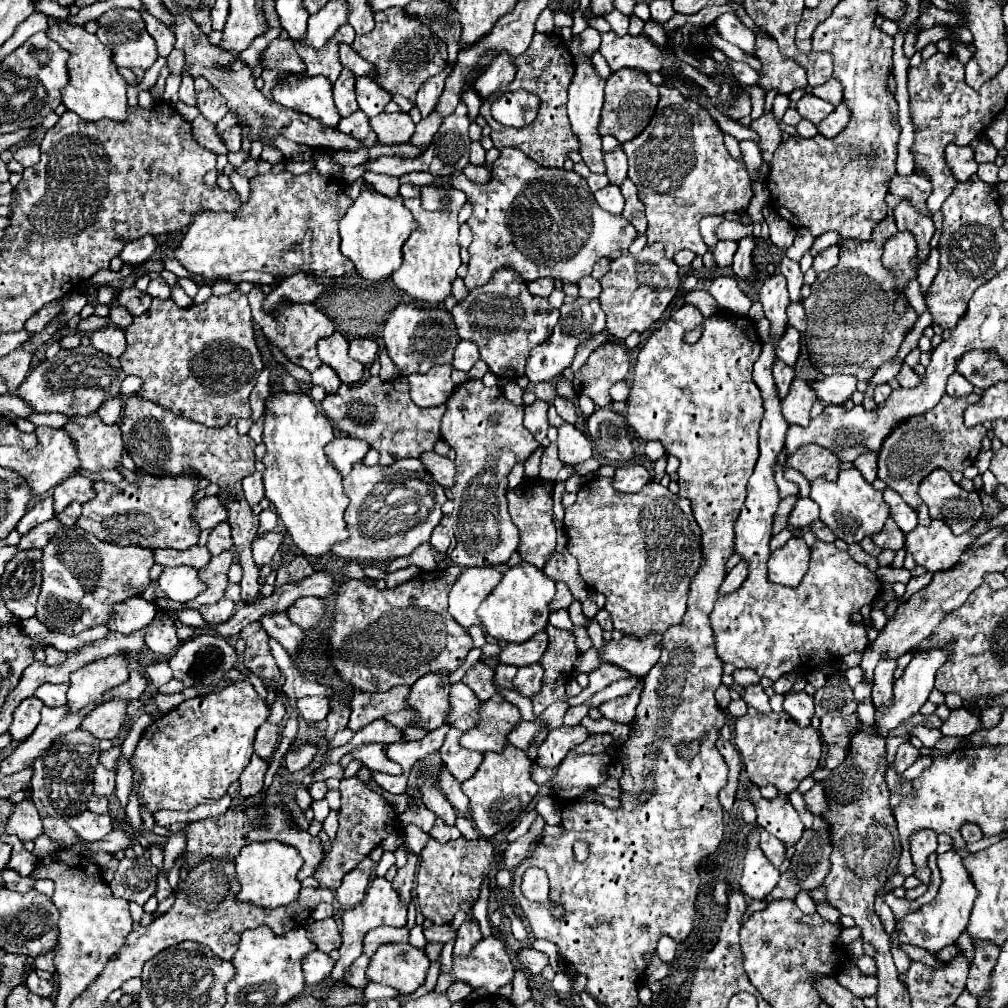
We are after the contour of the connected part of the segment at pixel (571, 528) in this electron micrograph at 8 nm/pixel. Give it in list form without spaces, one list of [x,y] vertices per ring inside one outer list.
[[[594,478],[578,490],[578,500],[566,508],[564,528],[568,534],[568,552],[578,560],[580,576],[590,590],[606,596],[606,610],[612,616],[614,628],[626,634],[664,634],[670,626],[682,620],[690,582],[698,574],[702,552],[702,530],[696,524],[690,502],[672,494],[658,482],[648,482],[640,492],[626,494],[612,486],[612,478]]]

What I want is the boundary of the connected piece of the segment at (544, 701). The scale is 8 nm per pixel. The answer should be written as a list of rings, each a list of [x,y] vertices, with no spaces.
[[[550,626],[546,632],[550,638],[550,646],[540,658],[544,678],[542,678],[542,690],[532,696],[534,716],[540,716],[556,700],[568,700],[564,686],[572,678],[574,662],[578,658],[578,648],[574,644],[572,632],[554,626]]]

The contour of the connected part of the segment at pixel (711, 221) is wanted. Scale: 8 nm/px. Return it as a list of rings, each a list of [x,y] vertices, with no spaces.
[[[706,216],[700,220],[700,232],[702,232],[702,240],[708,244],[708,246],[714,246],[716,244],[716,228],[718,224],[722,222],[724,218],[722,216]]]

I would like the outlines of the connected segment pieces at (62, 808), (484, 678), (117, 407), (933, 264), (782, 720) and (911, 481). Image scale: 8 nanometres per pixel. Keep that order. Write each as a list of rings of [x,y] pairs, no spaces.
[[[78,728],[74,732],[60,736],[60,740],[56,740],[56,744],[52,744],[52,748],[48,748],[48,752],[44,752],[44,756],[36,760],[36,764],[32,764],[34,768],[32,800],[42,818],[66,820],[88,810],[86,804],[94,792],[92,776],[94,768],[98,766],[98,756],[100,756],[100,740],[90,732]]]
[[[476,662],[462,678],[464,684],[468,684],[472,690],[476,690],[476,696],[480,696],[480,700],[490,700],[496,694],[496,686],[494,686],[494,670],[486,668],[484,664]]]
[[[116,398],[104,402],[104,406],[100,406],[98,416],[102,418],[104,424],[116,424],[120,420],[120,412],[122,412],[122,398]]]
[[[933,248],[930,251],[928,259],[918,267],[918,281],[924,297],[926,297],[926,292],[939,270],[939,258],[940,253],[938,252],[938,249]]]
[[[748,708],[748,712],[736,720],[734,724],[734,744],[742,754],[744,768],[748,778],[756,786],[774,784],[782,794],[790,794],[798,784],[816,770],[822,744],[818,732],[808,728],[796,728],[794,720],[786,712],[762,714],[756,708]]]
[[[948,394],[942,396],[942,400],[930,408],[928,412],[920,416],[912,416],[902,420],[882,442],[880,454],[878,454],[878,476],[886,482],[888,488],[896,490],[904,502],[912,508],[920,506],[920,496],[918,496],[918,486],[920,482],[936,468],[944,468],[952,474],[954,482],[960,482],[964,478],[964,470],[974,464],[978,452],[980,452],[980,442],[986,434],[986,428],[982,424],[968,428],[962,420],[964,410],[978,402],[978,394],[966,394],[962,398],[952,398]]]

